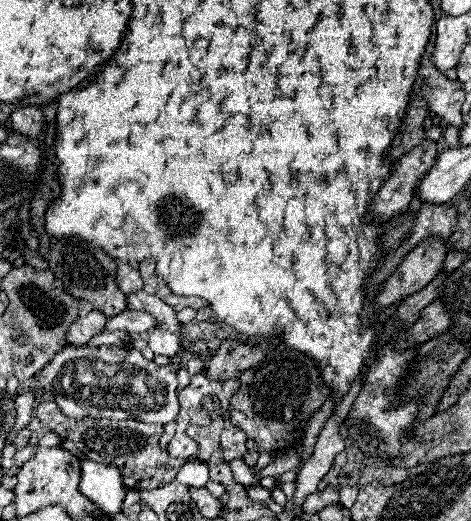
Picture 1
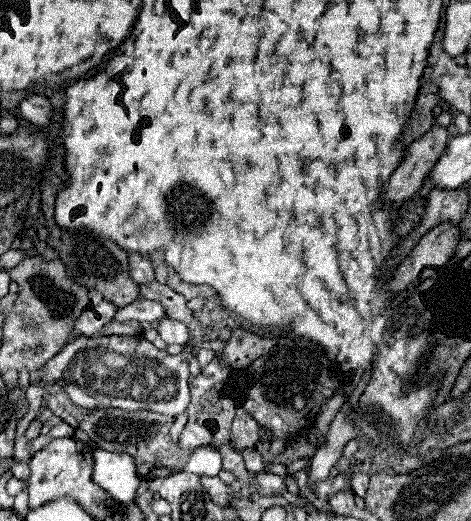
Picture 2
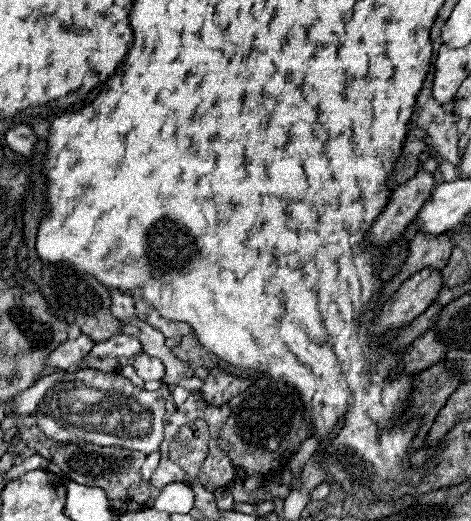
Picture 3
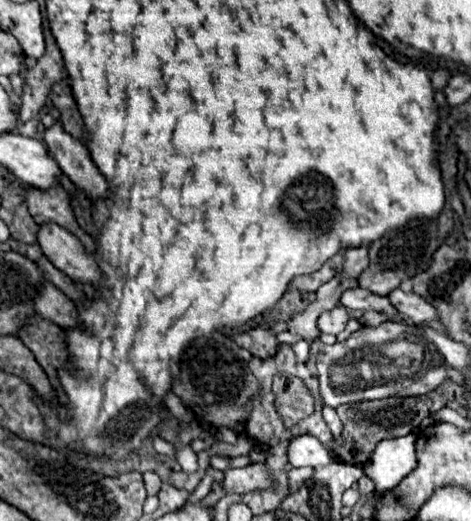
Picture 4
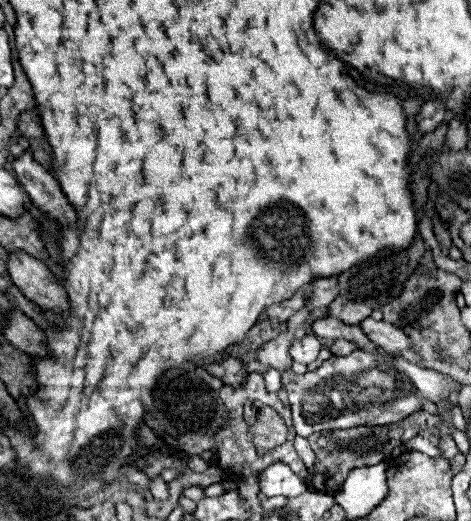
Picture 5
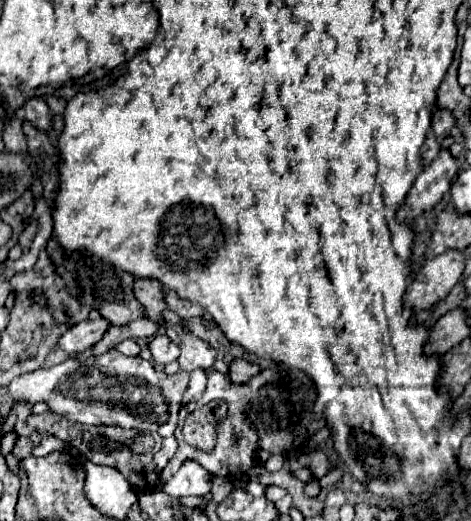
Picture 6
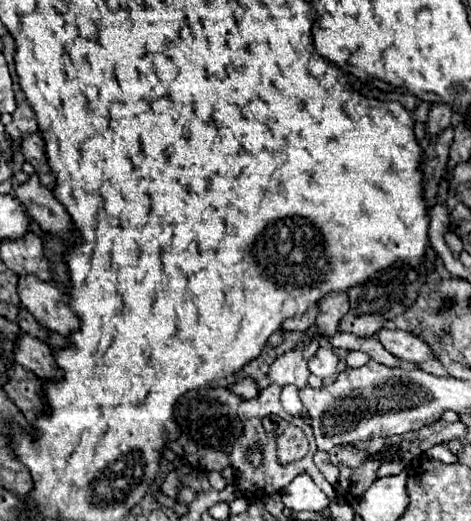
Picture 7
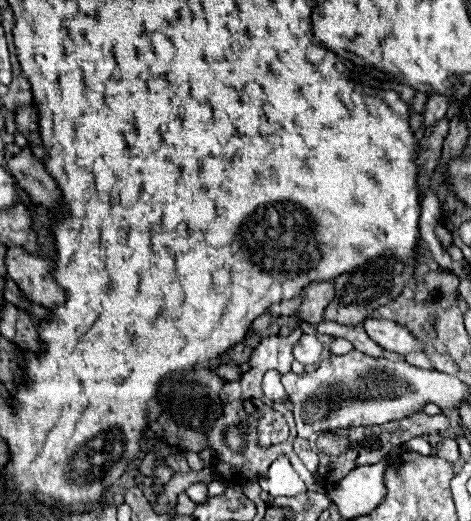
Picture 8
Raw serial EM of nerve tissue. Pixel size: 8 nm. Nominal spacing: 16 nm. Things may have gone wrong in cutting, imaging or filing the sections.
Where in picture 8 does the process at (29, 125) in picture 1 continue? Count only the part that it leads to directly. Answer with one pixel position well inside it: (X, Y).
(435, 108)

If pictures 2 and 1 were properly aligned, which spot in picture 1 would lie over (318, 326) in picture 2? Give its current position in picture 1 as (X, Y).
(307, 338)

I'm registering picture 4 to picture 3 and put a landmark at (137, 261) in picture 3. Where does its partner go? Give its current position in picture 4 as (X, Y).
(342, 215)

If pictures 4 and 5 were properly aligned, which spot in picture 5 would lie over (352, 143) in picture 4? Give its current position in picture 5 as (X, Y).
(322, 172)

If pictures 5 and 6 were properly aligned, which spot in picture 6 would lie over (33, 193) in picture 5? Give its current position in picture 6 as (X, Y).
(437, 193)

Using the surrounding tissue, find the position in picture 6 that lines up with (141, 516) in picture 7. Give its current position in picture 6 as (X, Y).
(352, 494)

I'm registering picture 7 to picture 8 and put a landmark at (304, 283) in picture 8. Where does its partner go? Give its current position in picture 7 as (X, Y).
(317, 297)

